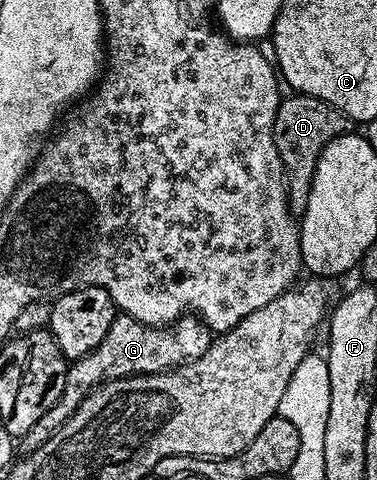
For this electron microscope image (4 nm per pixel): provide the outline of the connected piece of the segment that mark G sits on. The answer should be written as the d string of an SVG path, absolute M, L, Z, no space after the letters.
M124 314L114 316L111 330L107 330L103 342L99 342L99 346L95 346L95 350L91 350L83 358L69 364L63 382L63 394L55 402L55 406L51 406L51 410L47 410L47 414L43 414L43 418L39 418L35 426L31 426L27 434L19 437L20 451L28 454L39 450L39 446L43 446L47 438L56 434L68 422L71 414L75 414L78 406L91 395L93 389L101 384L128 376L168 372L170 368L178 368L180 364L189 364L195 358L207 354L214 339L214 333L210 332L209 327L192 314L186 314L164 328L153 328L150 324L144 324Z

